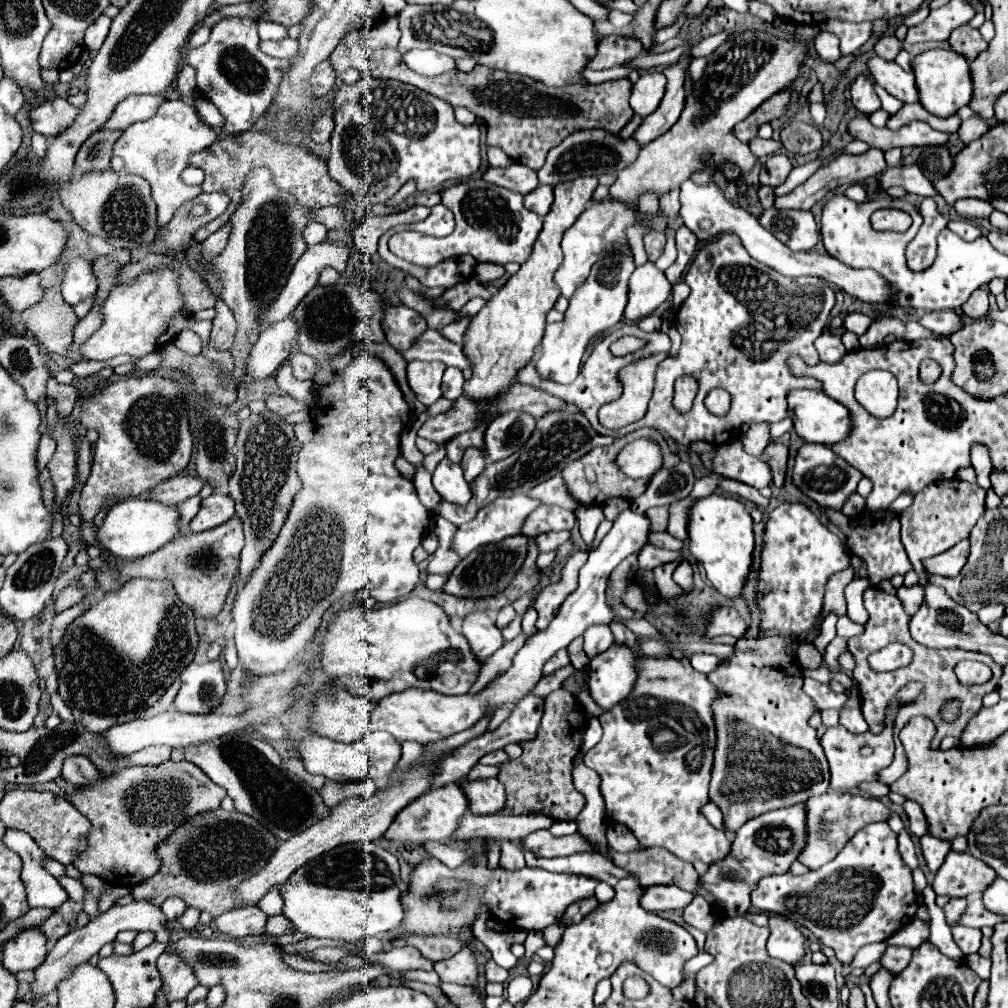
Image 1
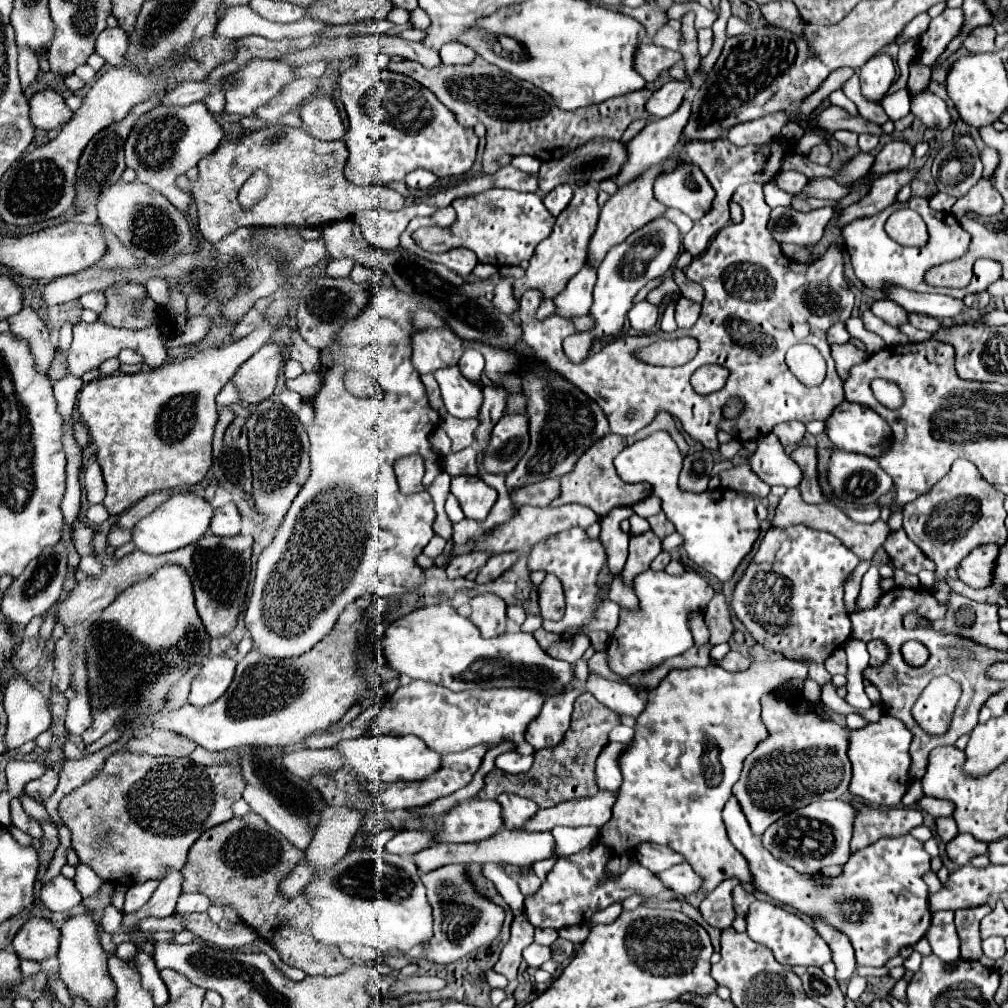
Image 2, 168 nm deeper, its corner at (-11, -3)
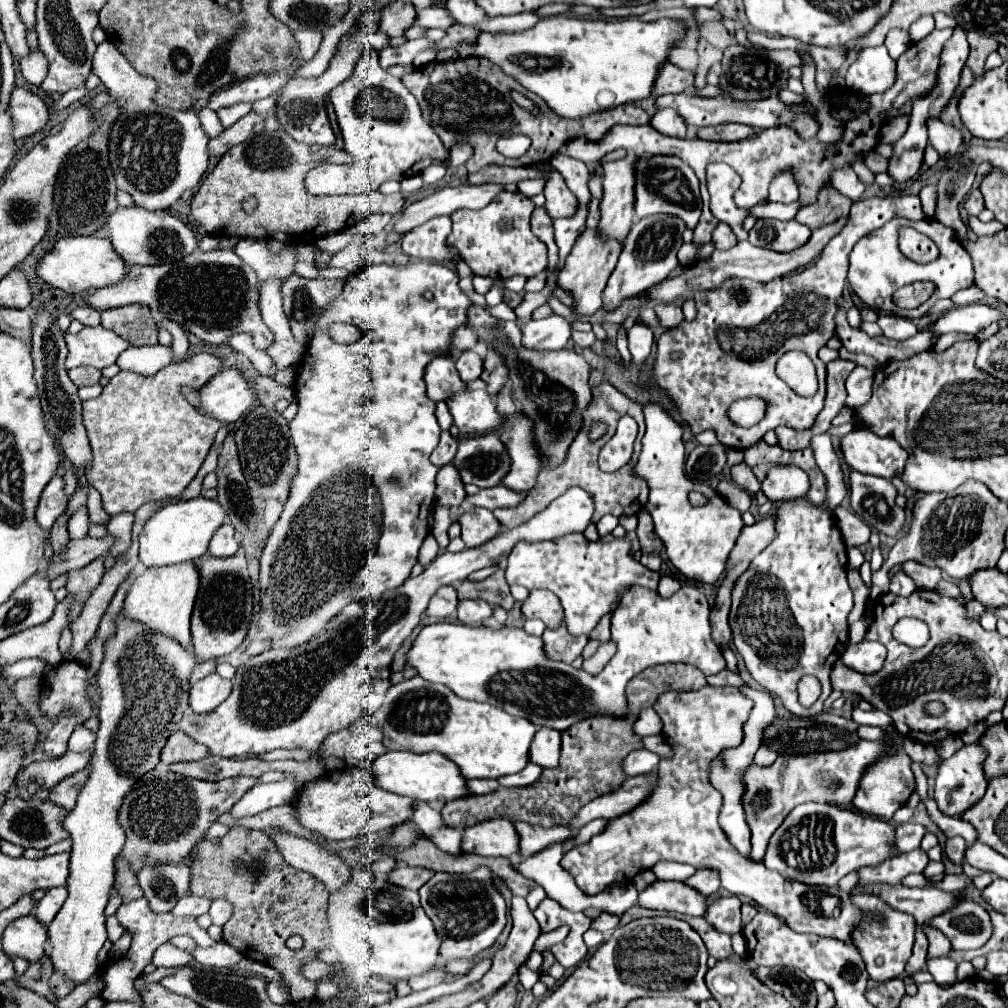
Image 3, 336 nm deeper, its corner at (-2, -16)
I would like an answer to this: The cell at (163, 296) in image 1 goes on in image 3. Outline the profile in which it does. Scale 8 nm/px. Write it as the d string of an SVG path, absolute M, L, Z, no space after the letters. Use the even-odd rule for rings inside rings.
M85 326L77 334L65 334L67 340L67 360L65 368L71 370L75 366L95 366L105 368L115 364L117 356L129 346L121 336L103 328L103 326Z

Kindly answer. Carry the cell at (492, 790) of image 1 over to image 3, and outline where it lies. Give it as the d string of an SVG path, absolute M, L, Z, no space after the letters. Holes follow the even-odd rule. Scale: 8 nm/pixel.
M513 822L513 824L521 836L519 846L521 846L523 856L533 856L535 852L541 852L543 848L551 844L565 844L567 840L573 840L577 832L577 828L571 828L571 826L543 828L529 822Z

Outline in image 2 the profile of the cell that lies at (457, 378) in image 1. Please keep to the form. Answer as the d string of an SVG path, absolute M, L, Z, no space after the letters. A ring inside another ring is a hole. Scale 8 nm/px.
M476 349L464 351L458 367L460 367L460 373L466 379L472 379L474 383L480 383L480 375L482 375L482 369L484 369L484 357Z

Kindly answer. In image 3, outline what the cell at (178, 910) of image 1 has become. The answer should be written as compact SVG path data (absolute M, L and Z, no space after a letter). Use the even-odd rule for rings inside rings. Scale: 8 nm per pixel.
M185 894L183 898L177 900L175 908L173 908L173 914L175 916L201 916L209 910L211 906L211 900L207 898L201 898L201 896L193 896L193 894Z

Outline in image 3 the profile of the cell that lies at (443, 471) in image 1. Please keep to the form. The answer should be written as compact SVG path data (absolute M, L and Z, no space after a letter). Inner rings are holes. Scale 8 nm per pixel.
M471 508L463 516L459 516L459 524L463 528L461 538L467 548L475 548L479 544L485 544L487 540L493 540L501 530L501 524L493 516L493 512L483 508Z

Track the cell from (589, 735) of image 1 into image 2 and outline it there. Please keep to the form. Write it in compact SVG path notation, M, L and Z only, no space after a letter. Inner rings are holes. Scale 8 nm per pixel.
M618 725L610 731L610 741L616 741L616 743L630 743L634 737L634 731L630 727L624 727L624 725Z

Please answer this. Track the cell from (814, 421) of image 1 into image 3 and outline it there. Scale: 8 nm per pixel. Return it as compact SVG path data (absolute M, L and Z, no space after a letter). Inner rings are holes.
M869 428L843 436L841 450L849 468L881 478L895 478L903 472L907 452L891 438L881 438Z

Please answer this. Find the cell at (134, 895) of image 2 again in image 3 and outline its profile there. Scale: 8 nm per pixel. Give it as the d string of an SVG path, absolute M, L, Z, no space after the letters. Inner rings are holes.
M137 898L137 900L129 902L129 904L121 904L119 910L117 910L117 918L119 918L121 926L127 928L133 934L133 944L131 944L131 948L129 948L129 952L125 956L109 960L107 966L105 966L105 970L103 970L105 988L101 992L101 998L105 1002L111 1002L111 1000L139 1002L141 994L135 990L135 980L143 974L143 968L151 962L151 956L157 950L157 946L161 946L163 942L169 942L173 936L187 934L201 948L207 948L207 946L213 944L213 940L209 938L207 930L199 928L199 924L195 922L195 918L177 918L171 912L161 912L161 914L159 912L151 912L151 908L149 908L149 904L147 904L145 898Z

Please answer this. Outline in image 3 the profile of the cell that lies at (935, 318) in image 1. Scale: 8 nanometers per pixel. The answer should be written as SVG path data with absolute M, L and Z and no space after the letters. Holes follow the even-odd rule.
M881 314L877 324L883 330L883 336L893 338L893 340L907 340L919 332L917 326L909 318L895 316L895 314Z

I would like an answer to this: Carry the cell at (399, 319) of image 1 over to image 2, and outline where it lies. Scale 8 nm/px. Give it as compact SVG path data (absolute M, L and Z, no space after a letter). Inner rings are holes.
M426 327L412 337L412 365L418 373L432 373L440 367L458 365L462 353L462 339L448 331L448 327Z

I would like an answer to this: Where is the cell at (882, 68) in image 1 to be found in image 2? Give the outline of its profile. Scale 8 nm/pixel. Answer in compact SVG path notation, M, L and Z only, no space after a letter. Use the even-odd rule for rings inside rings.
M928 89L922 91L922 93L910 95L910 105L912 105L910 111L916 117L920 117L924 125L940 127L940 129L946 129L950 125L950 113L946 109L944 99L930 93Z

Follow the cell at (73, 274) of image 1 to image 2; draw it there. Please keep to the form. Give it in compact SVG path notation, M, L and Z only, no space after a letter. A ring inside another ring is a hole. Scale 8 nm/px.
M96 291L96 293L82 295L82 297L80 297L80 303L82 303L84 309L92 309L92 311L96 311L96 313L102 313L104 307L106 307L106 297L104 297L104 293Z

